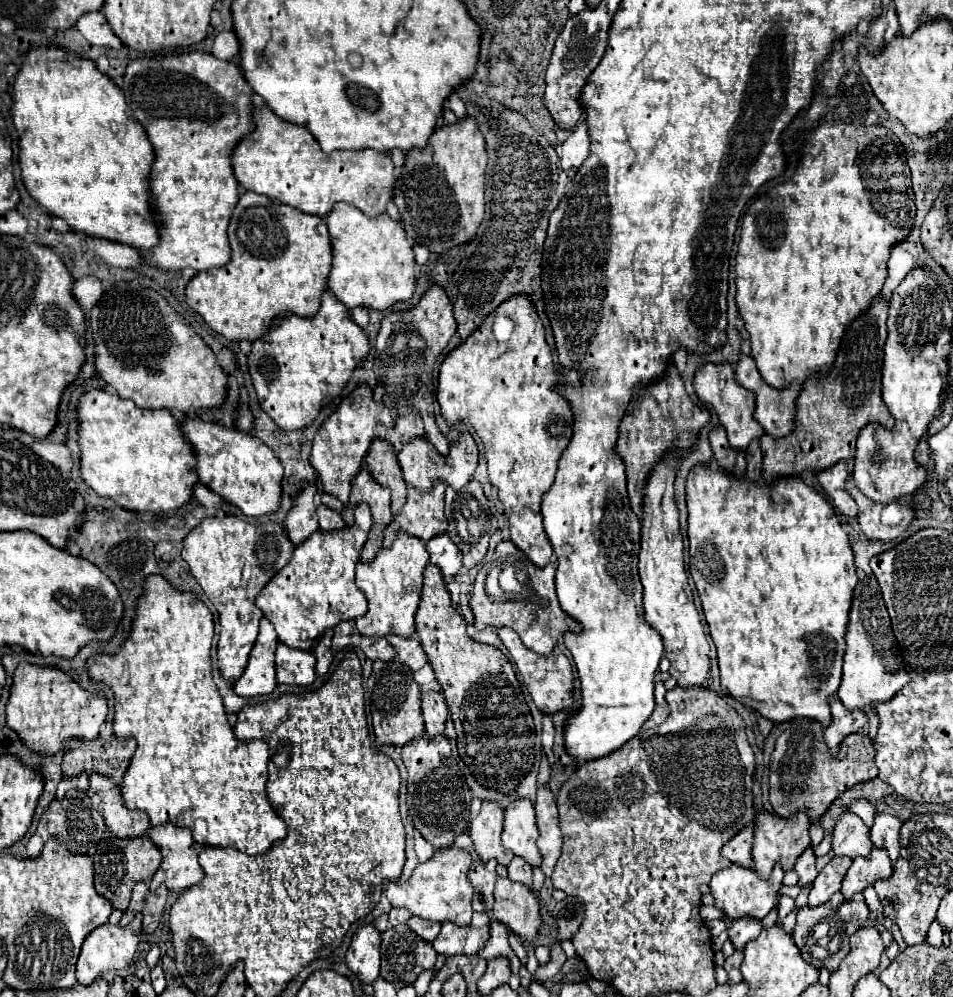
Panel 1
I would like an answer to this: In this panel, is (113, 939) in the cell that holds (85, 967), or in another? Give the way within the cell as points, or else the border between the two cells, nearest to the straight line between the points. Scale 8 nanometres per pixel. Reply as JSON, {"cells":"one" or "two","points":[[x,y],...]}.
{"cells":"one","points":[[85,968],[90,973]]}

